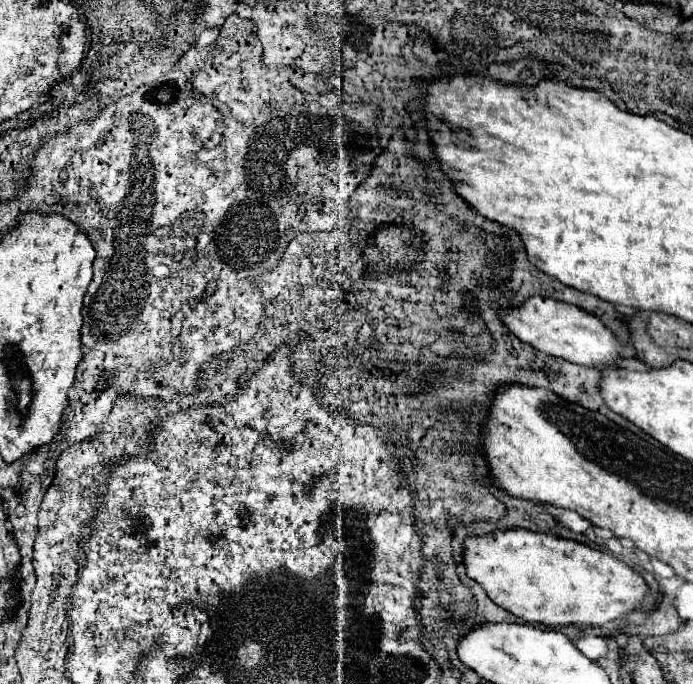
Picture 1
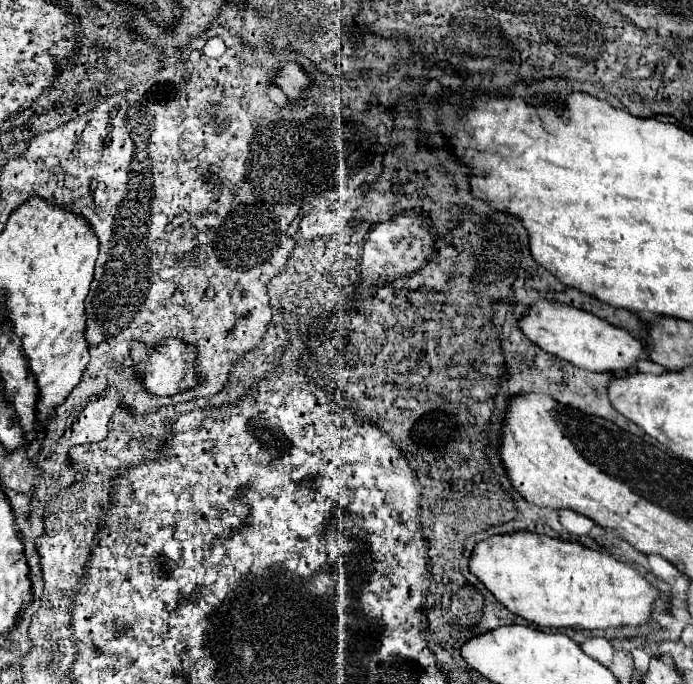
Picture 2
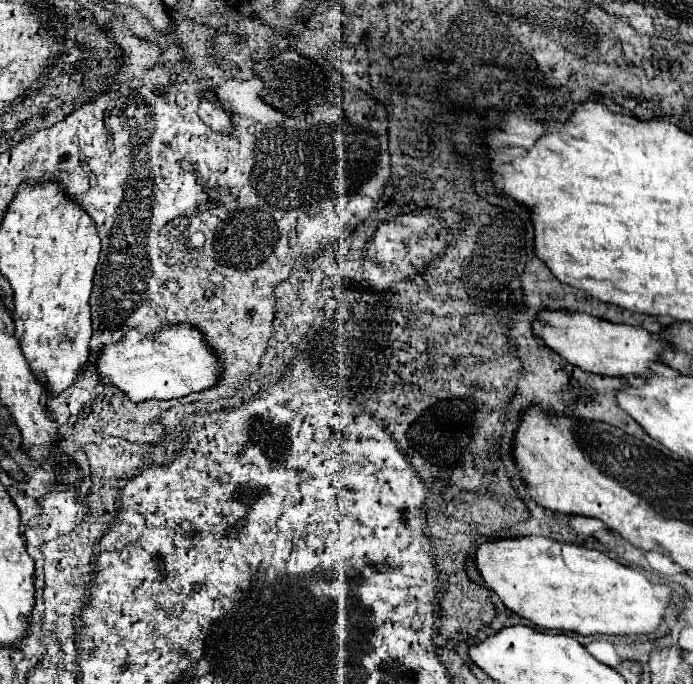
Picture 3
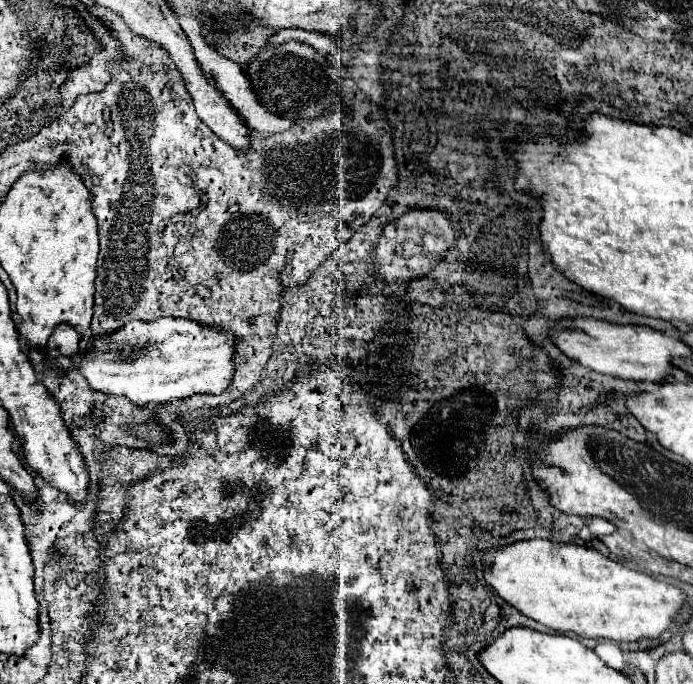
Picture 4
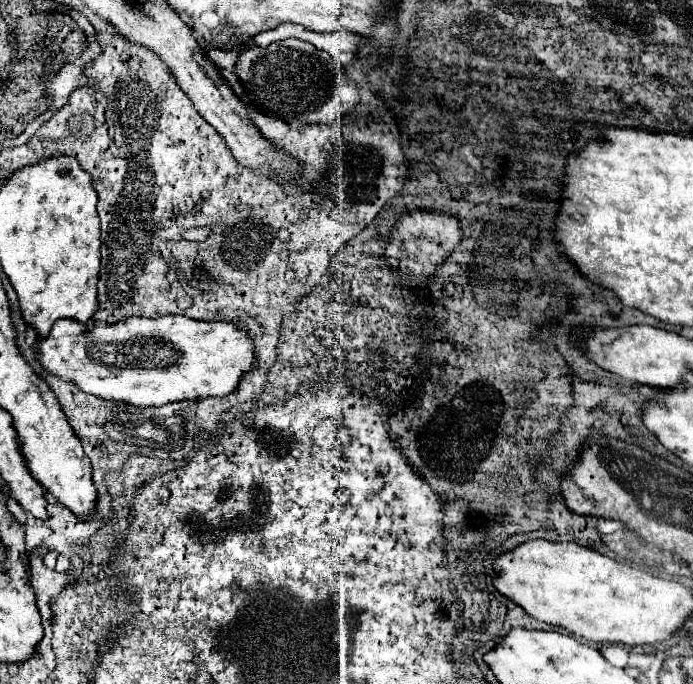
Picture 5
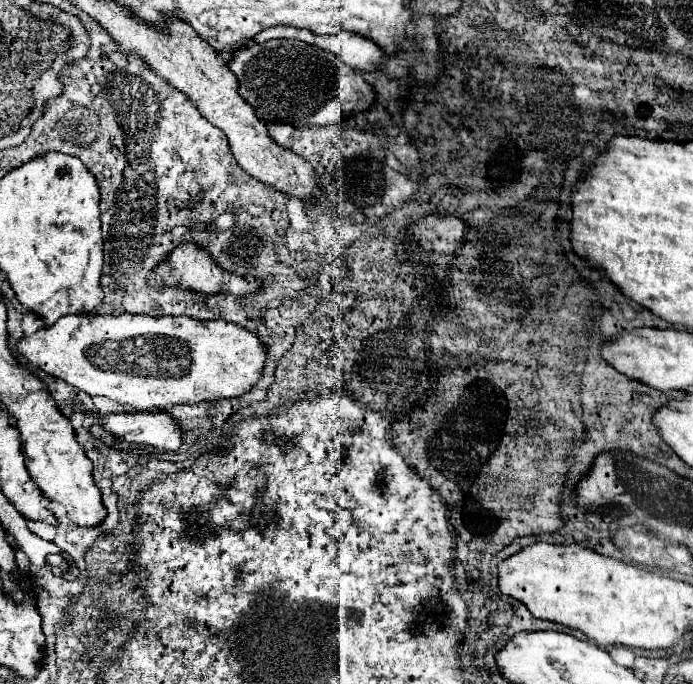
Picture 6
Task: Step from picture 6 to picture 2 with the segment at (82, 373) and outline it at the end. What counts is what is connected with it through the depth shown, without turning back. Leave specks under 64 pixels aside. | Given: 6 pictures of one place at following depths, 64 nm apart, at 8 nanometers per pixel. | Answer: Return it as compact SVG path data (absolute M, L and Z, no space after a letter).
M168 338L162 340L158 346L154 348L146 348L144 344L134 342L132 344L132 358L134 358L134 366L138 368L138 372L142 372L142 380L148 388L148 392L156 394L156 396L172 396L178 394L182 390L188 390L192 386L196 386L196 348L178 340L178 338Z

